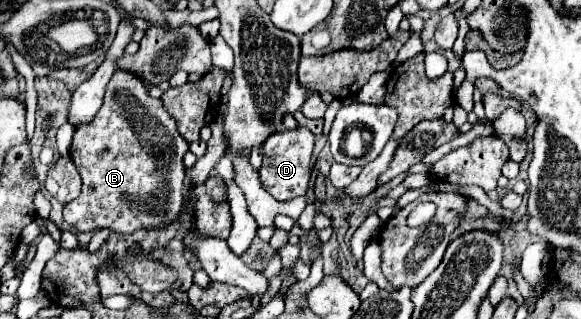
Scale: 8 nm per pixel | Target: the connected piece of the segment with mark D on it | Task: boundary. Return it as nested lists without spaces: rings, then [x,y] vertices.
[[[298,127],[294,131],[278,131],[264,143],[262,147],[262,165],[258,169],[262,187],[276,199],[276,201],[290,201],[306,193],[310,179],[312,179],[312,149],[314,149],[314,135],[306,127]]]

